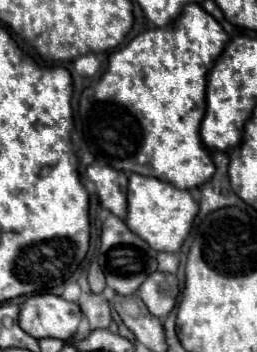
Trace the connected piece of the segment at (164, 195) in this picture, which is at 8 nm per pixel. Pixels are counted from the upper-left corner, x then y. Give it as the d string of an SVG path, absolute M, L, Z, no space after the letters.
M139 174L129 176L129 190L127 190L127 226L131 232L135 232L139 238L147 240L151 248L157 252L177 252L193 224L193 218L199 210L199 204L193 200L193 196L187 190L179 190L169 182L147 178Z

